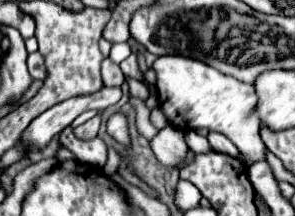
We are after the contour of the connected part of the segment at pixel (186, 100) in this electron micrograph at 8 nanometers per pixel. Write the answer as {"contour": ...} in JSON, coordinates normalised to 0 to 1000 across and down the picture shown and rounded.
{"contour":[[[546,259],[525,278],[519,296],[525,333],[532,333],[532,454],[539,454],[539,491],[553,509],[553,528],[566,537],[573,574],[634,611],[634,602],[661,602],[661,593],[702,593],[702,602],[729,602],[763,620],[851,750],[878,750],[898,731],[898,667],[885,648],[878,611],[878,574],[885,556],[871,537],[851,528],[851,500],[871,481],[871,426],[851,389],[824,389],[817,370],[769,352],[702,296],[688,296],[681,278],[661,269],[627,269],[627,259]]]}

